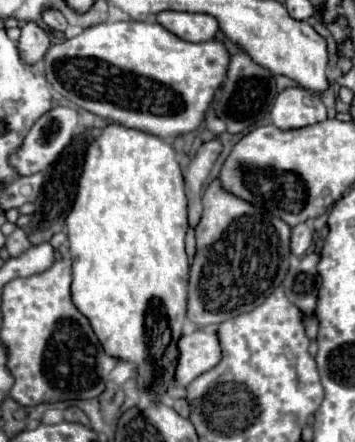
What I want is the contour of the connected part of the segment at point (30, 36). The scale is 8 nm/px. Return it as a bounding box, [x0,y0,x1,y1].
[19,22,51,66]

